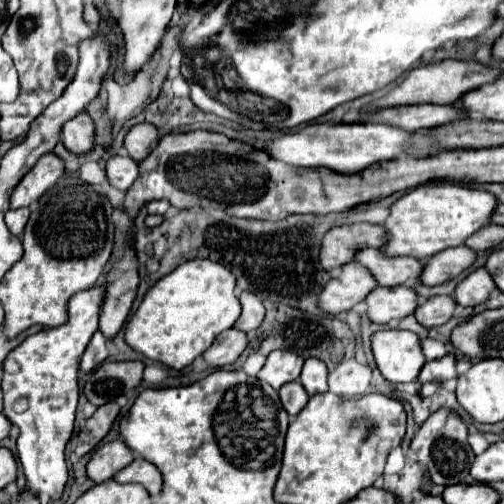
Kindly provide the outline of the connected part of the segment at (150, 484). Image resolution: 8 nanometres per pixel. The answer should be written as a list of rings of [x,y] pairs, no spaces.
[[[135,457],[133,463],[123,467],[113,479],[117,483],[139,483],[149,491],[149,495],[157,495],[163,485],[163,477],[159,469],[141,457]]]

